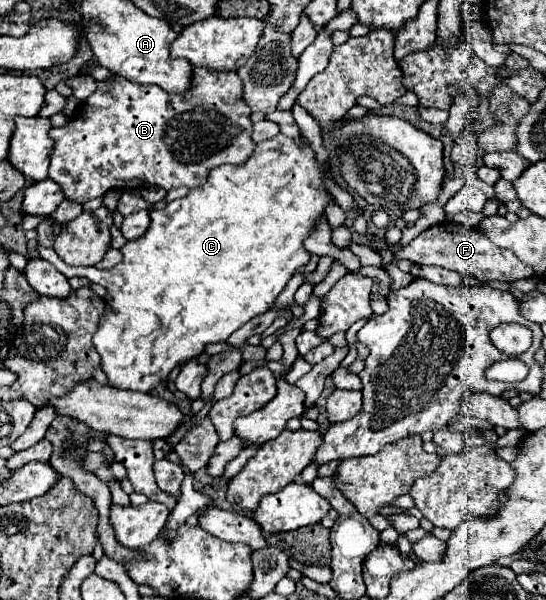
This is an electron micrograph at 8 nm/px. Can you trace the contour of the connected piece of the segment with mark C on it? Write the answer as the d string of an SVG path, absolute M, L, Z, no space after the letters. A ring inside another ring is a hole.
M279 133L267 141L261 141L253 153L253 157L249 157L245 163L241 165L221 165L217 169L213 169L213 173L209 173L209 181L193 191L189 191L187 197L183 199L177 199L173 203L167 203L165 209L151 209L151 229L139 237L137 241L127 241L121 249L123 253L123 263L109 269L109 271L101 271L97 267L71 267L67 265L57 253L55 249L47 249L43 245L37 247L39 255L43 259L47 259L49 263L53 263L65 277L87 277L89 281L93 283L99 283L103 285L109 295L107 295L107 309L105 309L105 315L101 317L101 323L99 323L99 329L93 337L93 345L97 349L97 353L101 355L101 369L107 373L107 379L113 387L121 387L121 389L133 389L133 391L141 391L141 393L147 393L151 391L153 387L157 387L159 383L163 383L171 369L177 365L177 363L183 363L183 361L189 361L189 359L195 359L199 353L203 353L203 347L207 343L221 343L225 341L231 333L235 333L241 325L245 325L249 319L253 319L255 315L259 313L265 313L265 309L269 309L273 303L275 303L275 297L285 289L287 281L297 273L297 269L305 267L311 259L311 253L305 249L303 241L317 229L317 225L321 223L321 219L325 217L325 207L329 203L333 203L333 195L329 193L327 189L327 169L325 165L321 165L315 157L315 151L311 149L309 141L301 135L301 143L295 143L291 137Z

